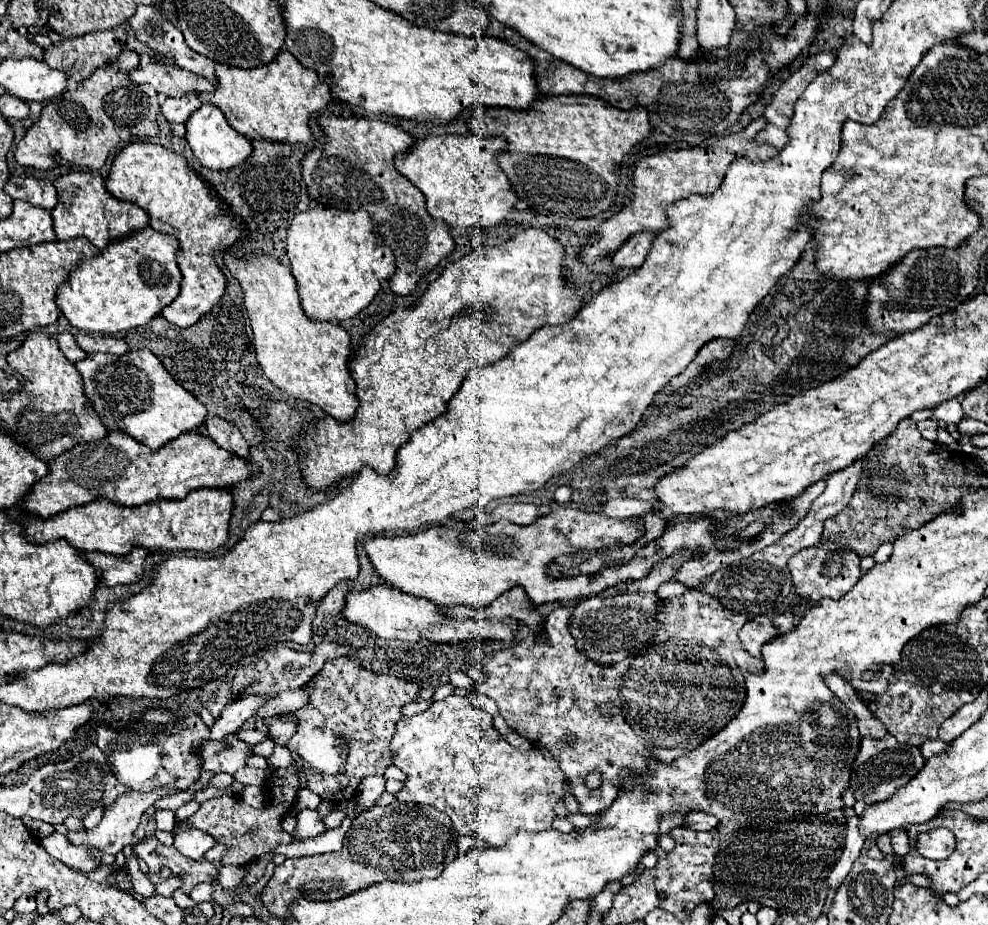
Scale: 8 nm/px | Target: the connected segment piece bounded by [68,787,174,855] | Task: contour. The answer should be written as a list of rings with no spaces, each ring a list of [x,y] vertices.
[[[158,787],[158,791],[148,791],[148,793],[128,791],[128,793],[124,793],[122,797],[118,797],[110,807],[106,807],[100,825],[96,825],[96,827],[90,829],[90,831],[80,831],[80,833],[68,831],[68,839],[70,839],[74,845],[92,845],[92,847],[96,847],[96,849],[100,849],[100,851],[104,851],[104,853],[116,855],[116,853],[120,853],[126,845],[130,845],[132,833],[134,833],[134,829],[136,829],[138,823],[140,823],[140,815],[142,815],[148,807],[152,807],[158,799],[170,797],[170,795],[174,795],[174,793],[170,791],[170,787]]]

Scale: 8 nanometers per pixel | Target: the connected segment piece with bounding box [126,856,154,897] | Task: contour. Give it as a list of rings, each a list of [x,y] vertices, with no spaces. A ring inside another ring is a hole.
[[[131,856],[126,861],[126,866],[130,867],[130,877],[132,877],[132,885],[134,891],[142,891],[144,897],[152,897],[154,895],[154,885],[150,883],[150,879],[144,874],[139,867],[138,859]]]

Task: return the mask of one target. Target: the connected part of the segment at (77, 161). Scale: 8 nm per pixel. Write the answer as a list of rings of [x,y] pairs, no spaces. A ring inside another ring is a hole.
[[[122,51],[116,61],[94,71],[94,75],[78,83],[76,91],[52,99],[40,119],[26,131],[16,147],[16,161],[22,167],[52,169],[60,165],[76,165],[80,169],[100,169],[110,151],[120,143],[142,141],[158,135],[158,93],[152,87],[136,85],[128,73],[138,69],[138,55]]]

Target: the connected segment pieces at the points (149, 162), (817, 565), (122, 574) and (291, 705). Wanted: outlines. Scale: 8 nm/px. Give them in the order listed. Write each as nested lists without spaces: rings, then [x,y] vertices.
[[[156,143],[126,145],[112,163],[106,189],[116,199],[142,207],[150,215],[152,229],[166,235],[176,235],[180,241],[180,295],[168,307],[164,307],[162,317],[178,327],[190,327],[198,323],[198,319],[206,315],[206,311],[210,311],[210,307],[214,307],[214,303],[218,303],[226,291],[226,277],[214,261],[214,255],[246,239],[246,227],[242,227],[242,219],[232,215],[230,207],[218,199],[210,185],[196,175],[184,157]]]
[[[826,543],[826,545],[816,545],[816,547],[808,547],[808,549],[802,549],[800,553],[796,553],[790,561],[788,561],[788,569],[792,573],[792,583],[796,587],[796,593],[804,599],[810,599],[810,601],[820,601],[822,597],[832,597],[832,599],[840,599],[844,593],[848,593],[856,581],[860,579],[860,557],[852,551],[852,549],[846,549],[842,551],[844,553],[844,567],[842,567],[842,573],[834,579],[828,579],[826,575],[822,575],[822,563],[828,561],[832,557],[832,551],[834,551],[834,545],[832,543]]]
[[[134,547],[126,555],[106,555],[100,551],[86,553],[86,559],[102,571],[100,585],[114,587],[120,583],[138,583],[146,575],[146,557],[150,555],[150,549]]]
[[[308,683],[308,685],[302,685],[298,691],[284,691],[284,693],[280,693],[276,699],[272,699],[268,705],[264,705],[264,707],[258,711],[256,729],[268,733],[266,727],[264,727],[264,723],[262,723],[264,717],[270,717],[270,715],[274,715],[274,713],[282,713],[282,711],[298,711],[300,707],[304,707],[308,702],[309,688],[310,683]]]

